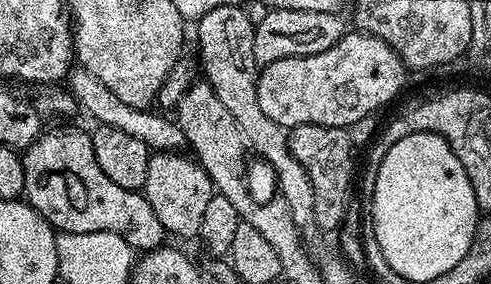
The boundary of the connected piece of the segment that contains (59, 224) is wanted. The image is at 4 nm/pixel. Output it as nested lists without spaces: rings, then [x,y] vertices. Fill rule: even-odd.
[[[68,128],[65,132],[45,131],[30,147],[23,149],[22,159],[23,199],[57,233],[118,234],[118,238],[126,238],[128,245],[141,253],[151,252],[165,243],[162,222],[158,222],[154,210],[150,210],[150,202],[143,191],[126,190],[102,174],[87,131],[79,132],[76,128]]]

